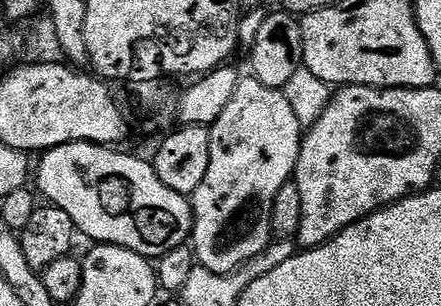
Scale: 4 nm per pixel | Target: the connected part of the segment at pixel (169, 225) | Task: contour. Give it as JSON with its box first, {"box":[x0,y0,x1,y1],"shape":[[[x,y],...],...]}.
{"box":[35,141,193,259],"shape":[[[72,141],[66,145],[60,145],[54,149],[46,149],[44,153],[40,154],[38,163],[35,165],[35,189],[38,194],[48,204],[59,207],[63,211],[67,211],[67,215],[71,215],[71,223],[75,223],[78,234],[90,237],[90,242],[100,243],[103,245],[118,245],[124,249],[135,251],[139,255],[148,257],[150,259],[160,259],[160,257],[167,251],[171,251],[175,247],[186,244],[193,236],[193,206],[190,198],[186,194],[179,191],[171,191],[171,187],[167,187],[167,183],[163,183],[163,179],[159,179],[159,175],[153,169],[152,160],[141,157],[132,157],[129,153],[117,153],[116,148],[107,145],[92,145],[90,141]]]}

